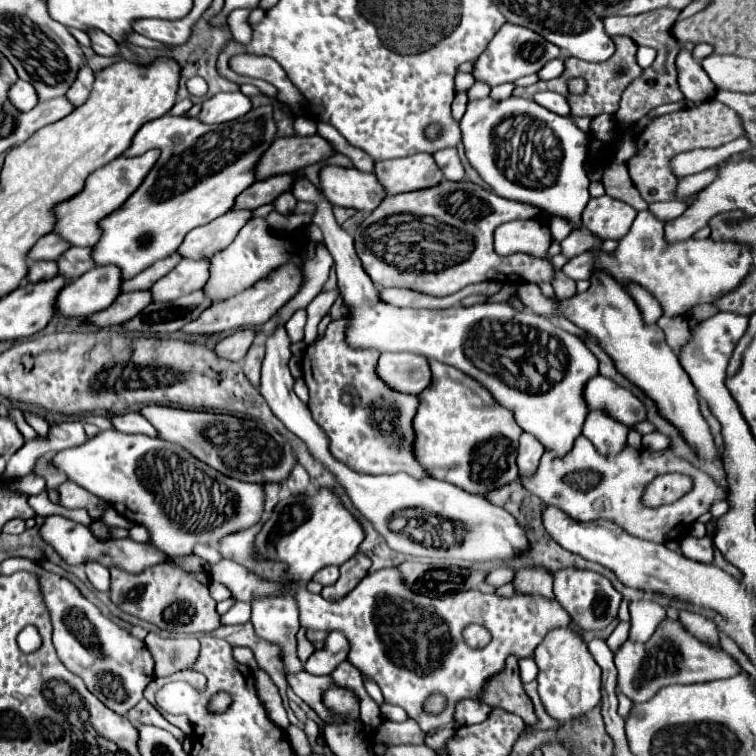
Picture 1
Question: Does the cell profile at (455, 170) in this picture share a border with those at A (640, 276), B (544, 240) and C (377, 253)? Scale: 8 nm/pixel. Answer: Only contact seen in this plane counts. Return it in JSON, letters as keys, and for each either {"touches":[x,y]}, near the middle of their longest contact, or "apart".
{"A":"apart","B":"apart","C":{"touches":[453,180]}}

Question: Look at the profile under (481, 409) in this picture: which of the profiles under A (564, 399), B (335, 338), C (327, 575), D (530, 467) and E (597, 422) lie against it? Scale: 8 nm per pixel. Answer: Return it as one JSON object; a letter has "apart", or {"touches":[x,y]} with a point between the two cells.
{"A":{"touches":[483,387]},"B":{"touches":[413,440]},"C":"apart","D":{"touches":[516,456]},"E":"apart"}

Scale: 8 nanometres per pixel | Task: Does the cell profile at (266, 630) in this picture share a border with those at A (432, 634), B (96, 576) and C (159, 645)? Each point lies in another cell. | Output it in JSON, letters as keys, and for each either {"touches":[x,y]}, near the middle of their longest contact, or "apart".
{"A":{"touches":[283,595]},"B":"apart","C":"apart"}

